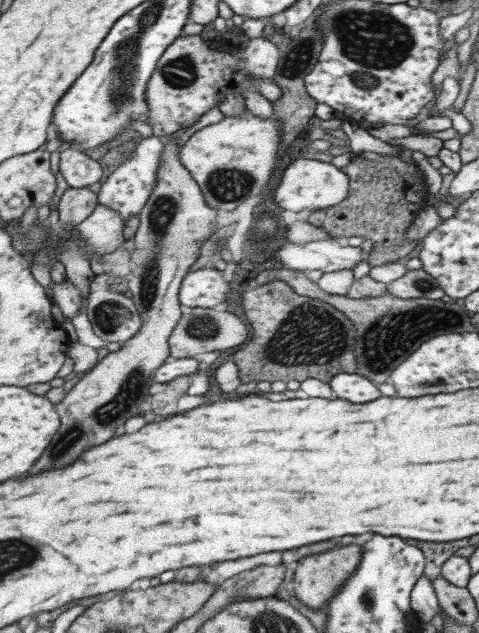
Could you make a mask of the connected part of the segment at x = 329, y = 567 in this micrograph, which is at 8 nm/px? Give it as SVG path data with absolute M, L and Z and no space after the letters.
M347 545L347 547L337 547L325 553L317 553L317 555L299 559L290 581L293 598L311 609L324 610L329 599L333 599L337 591L341 589L341 585L345 583L344 579L347 579L348 575L351 575L351 572L356 569L360 557L361 547L359 545Z

